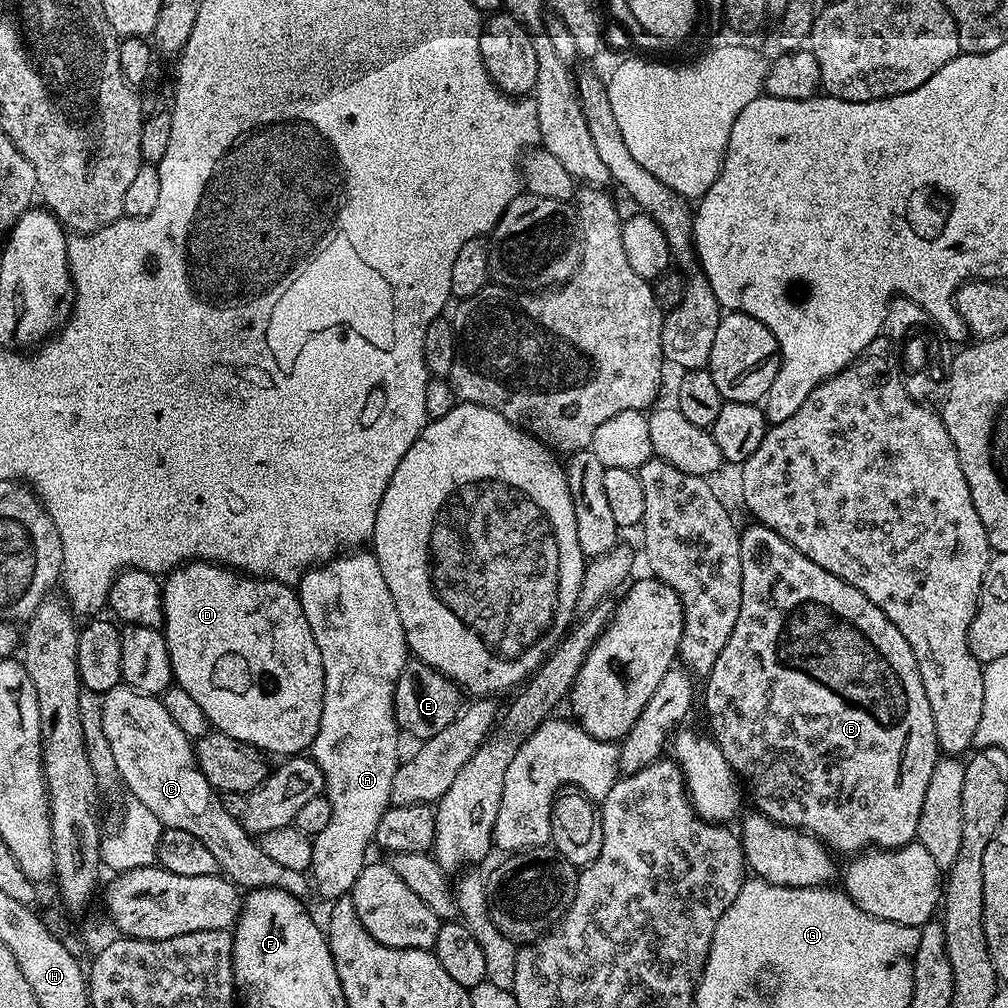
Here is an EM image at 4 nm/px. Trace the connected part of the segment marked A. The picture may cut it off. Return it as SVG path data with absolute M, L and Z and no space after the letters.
M348 550L337 554L319 566L313 566L301 575L298 595L302 614L310 622L310 634L318 642L318 654L322 654L324 671L324 697L322 718L318 734L310 749L313 762L324 775L324 792L330 804L330 822L323 827L312 842L312 867L310 880L328 902L351 893L358 874L366 863L364 855L376 839L378 822L392 804L391 786L394 774L400 768L400 739L402 733L396 725L394 714L394 690L402 666L410 659L406 634L402 630L402 618L398 618L398 606L394 606L394 594L382 578L382 566L378 566L371 551Z

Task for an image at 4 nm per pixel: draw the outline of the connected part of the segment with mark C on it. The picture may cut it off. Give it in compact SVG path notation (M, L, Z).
M121 682L103 693L101 700L102 728L110 750L113 751L117 777L128 787L127 795L131 799L142 802L142 806L146 806L146 810L150 810L150 814L154 814L154 818L158 818L164 828L186 830L186 834L194 834L194 838L198 838L198 842L202 842L202 846L206 846L206 850L214 854L214 862L218 862L220 872L241 889L284 888L292 896L307 897L308 888L310 892L309 877L298 870L286 870L286 866L281 866L280 863L273 862L267 854L262 854L259 843L251 832L245 830L243 823L237 817L226 814L219 799L212 800L214 790L197 766L195 747L191 739L179 729L159 697L134 691Z

